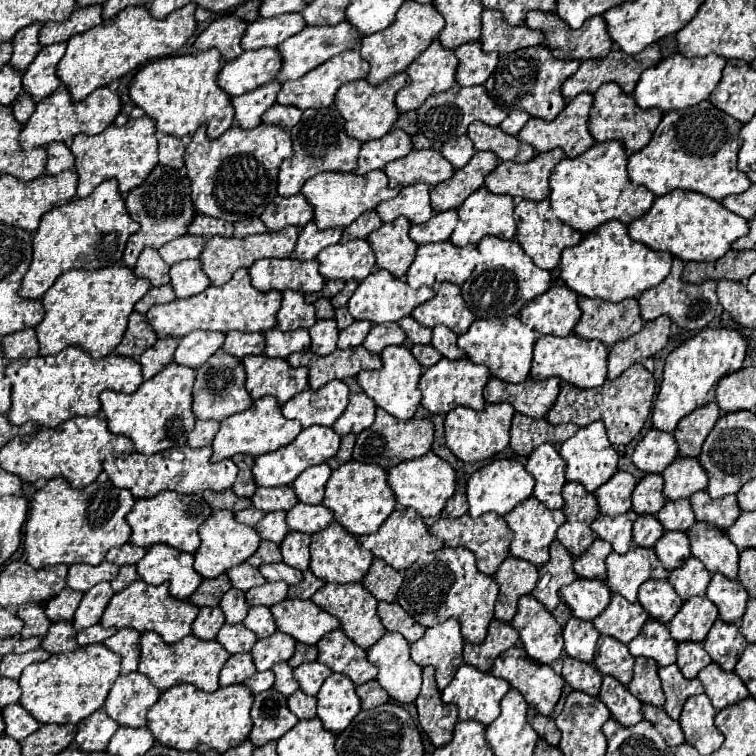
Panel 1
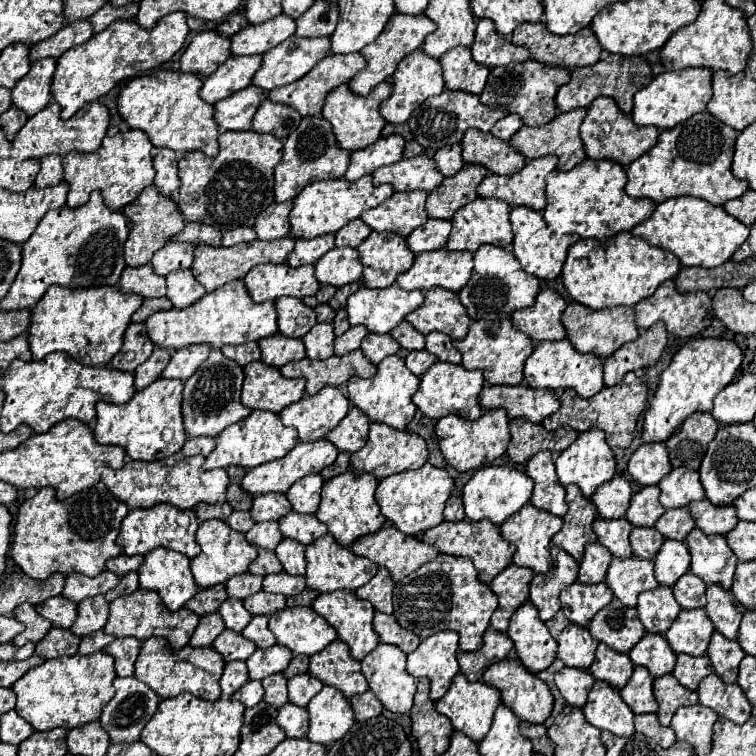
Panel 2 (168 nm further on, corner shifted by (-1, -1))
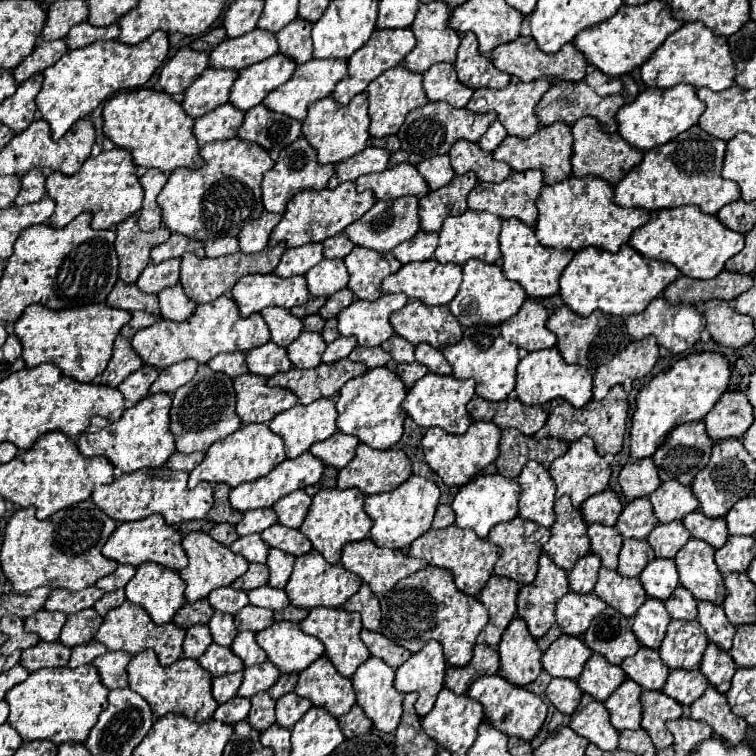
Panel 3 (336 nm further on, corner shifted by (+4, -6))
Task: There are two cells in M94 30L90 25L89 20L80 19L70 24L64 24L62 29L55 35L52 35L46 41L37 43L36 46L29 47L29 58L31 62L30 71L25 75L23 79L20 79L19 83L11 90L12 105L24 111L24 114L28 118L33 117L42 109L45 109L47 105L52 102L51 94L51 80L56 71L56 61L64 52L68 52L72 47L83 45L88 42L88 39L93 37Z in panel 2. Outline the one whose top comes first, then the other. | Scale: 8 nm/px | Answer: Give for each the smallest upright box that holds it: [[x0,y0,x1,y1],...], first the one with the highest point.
[[29,19,94,62],[11,57,56,118]]

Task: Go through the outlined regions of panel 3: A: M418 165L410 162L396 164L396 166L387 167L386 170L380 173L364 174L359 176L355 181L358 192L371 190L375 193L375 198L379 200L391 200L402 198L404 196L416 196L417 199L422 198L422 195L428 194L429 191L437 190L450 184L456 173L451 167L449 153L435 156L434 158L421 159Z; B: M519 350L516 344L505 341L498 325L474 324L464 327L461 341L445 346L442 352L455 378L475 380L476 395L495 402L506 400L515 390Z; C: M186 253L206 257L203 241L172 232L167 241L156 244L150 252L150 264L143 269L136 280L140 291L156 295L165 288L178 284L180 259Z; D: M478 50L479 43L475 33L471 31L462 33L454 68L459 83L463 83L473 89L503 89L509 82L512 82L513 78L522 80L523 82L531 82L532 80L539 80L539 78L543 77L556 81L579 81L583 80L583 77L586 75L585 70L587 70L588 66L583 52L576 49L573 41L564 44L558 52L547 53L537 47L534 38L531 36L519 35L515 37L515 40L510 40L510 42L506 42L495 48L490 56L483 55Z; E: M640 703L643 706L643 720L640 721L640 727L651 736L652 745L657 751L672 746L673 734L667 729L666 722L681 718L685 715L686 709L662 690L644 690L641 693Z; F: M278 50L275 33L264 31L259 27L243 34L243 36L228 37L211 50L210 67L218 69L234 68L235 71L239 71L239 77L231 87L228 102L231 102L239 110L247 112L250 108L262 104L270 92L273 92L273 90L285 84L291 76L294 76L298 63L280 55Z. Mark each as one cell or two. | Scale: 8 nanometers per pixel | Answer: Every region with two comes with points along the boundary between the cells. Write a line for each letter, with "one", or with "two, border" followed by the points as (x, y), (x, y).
A: two, border (416, 165), (416, 169), (430, 190)
B: one
C: two, border (180, 258), (170, 257), (163, 261), (150, 262)
D: two, border (489, 56), (491, 62), (499, 70), (505, 71), (513, 77)
E: one
F: two, border (278, 53), (258, 62), (239, 71)

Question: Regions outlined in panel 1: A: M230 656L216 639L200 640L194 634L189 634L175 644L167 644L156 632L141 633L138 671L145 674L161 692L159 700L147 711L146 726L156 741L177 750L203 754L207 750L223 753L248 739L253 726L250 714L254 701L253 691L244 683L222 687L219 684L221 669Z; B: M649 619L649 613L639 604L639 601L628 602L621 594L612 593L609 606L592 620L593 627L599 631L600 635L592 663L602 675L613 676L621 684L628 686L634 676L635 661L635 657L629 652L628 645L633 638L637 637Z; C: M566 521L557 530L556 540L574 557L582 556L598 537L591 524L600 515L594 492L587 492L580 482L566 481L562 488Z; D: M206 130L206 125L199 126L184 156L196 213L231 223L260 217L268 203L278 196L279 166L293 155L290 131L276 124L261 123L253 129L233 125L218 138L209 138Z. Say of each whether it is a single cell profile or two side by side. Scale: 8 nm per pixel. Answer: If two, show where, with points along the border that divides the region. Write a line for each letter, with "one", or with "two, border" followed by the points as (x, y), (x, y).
A: two, border (220, 687), (204, 691), (183, 682), (161, 692)
B: two, border (600, 635), (611, 635), (628, 644)
C: one
D: one

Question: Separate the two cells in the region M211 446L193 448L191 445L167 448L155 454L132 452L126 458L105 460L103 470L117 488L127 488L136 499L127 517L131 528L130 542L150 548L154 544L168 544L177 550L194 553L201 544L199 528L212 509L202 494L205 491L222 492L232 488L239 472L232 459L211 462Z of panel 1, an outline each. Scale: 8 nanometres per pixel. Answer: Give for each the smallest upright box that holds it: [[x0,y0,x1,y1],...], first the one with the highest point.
[[103,445,239,499],[127,490,213,553]]

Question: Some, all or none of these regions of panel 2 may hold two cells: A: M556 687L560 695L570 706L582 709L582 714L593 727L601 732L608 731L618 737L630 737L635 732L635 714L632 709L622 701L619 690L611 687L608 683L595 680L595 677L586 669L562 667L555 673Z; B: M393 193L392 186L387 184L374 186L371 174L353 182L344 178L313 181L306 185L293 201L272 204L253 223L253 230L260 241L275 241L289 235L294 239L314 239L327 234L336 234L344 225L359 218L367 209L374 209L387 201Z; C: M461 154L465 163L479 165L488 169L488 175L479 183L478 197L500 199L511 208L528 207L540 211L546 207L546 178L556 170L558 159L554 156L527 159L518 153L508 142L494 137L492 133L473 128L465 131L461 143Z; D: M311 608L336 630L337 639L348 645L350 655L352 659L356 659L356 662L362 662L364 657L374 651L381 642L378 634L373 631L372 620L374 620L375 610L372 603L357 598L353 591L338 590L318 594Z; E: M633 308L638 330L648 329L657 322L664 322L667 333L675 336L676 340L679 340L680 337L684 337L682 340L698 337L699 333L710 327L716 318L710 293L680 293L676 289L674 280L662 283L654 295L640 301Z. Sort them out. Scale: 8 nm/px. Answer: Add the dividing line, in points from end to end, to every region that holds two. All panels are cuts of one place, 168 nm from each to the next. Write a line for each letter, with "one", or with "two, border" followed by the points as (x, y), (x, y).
A: two, border (595, 680), (588, 694), (581, 708)
B: two, border (293, 201), (288, 215), (290, 234)
C: two, border (527, 159), (520, 170), (514, 171), (511, 174), (489, 172)
D: one
E: one

